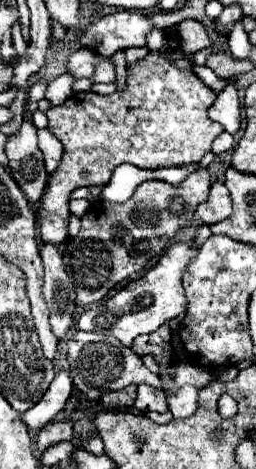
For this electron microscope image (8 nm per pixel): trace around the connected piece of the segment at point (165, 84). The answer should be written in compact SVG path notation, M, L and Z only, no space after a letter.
M147 53L141 61L137 61L135 65L131 65L131 67L127 67L127 81L129 81L129 85L125 85L123 89L117 89L117 93L113 93L113 95L97 95L97 93L91 93L91 91L87 91L87 93L73 93L65 103L61 103L61 105L57 105L57 107L51 107L51 109L47 109L45 113L47 113L47 117L49 117L49 131L63 143L63 159L61 159L61 163L59 163L59 167L57 167L57 171L51 175L51 179L49 179L49 185L47 185L47 189L45 189L45 201L43 201L43 209L41 209L41 239L43 239L43 243L39 245L39 253L41 253L41 259L43 259L43 265L45 265L45 283L43 283L43 295L45 295L45 301L47 301L47 307L49 307L49 313L51 313L51 327L53 327L53 333L57 335L57 337L65 337L65 333L69 331L69 327L71 327L71 323L73 323L73 309L75 309L75 287L73 287L73 283L71 283L71 279L69 279L69 275L67 275L67 271L65 271L65 265L63 265L63 255L59 253L59 247L57 245L63 245L63 241L67 239L67 221L69 221L69 195L75 191L75 189L79 189L79 187L93 187L93 185L105 185L109 179L111 179L111 173L113 173L113 169L117 167L117 165L123 165L123 163L131 163L131 165L135 165L135 167L141 167L141 169L159 169L159 167L183 167L183 165L189 165L189 163L197 163L197 161L201 161L209 151L211 151L211 143L213 143L213 139L219 135L219 133L223 133L223 127L219 125L219 123L215 123L215 121L211 121L209 119L209 115L207 115L207 109L215 103L215 99L217 99L217 95L191 71L191 69L179 69L171 59L167 59L165 55L161 55L161 53Z

